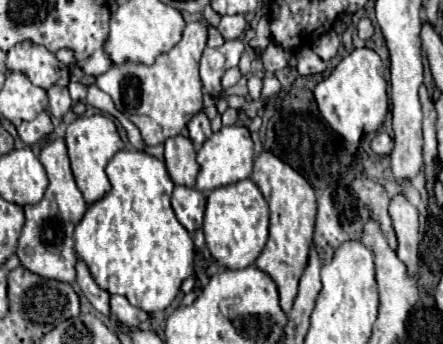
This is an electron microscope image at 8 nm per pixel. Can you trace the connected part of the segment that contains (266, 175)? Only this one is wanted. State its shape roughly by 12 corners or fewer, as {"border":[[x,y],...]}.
{"border":[[266,150],[252,180],[270,206],[256,266],[290,312],[308,264],[316,194]]}

